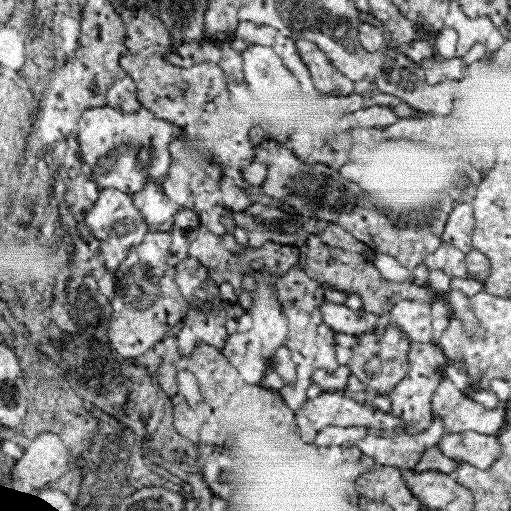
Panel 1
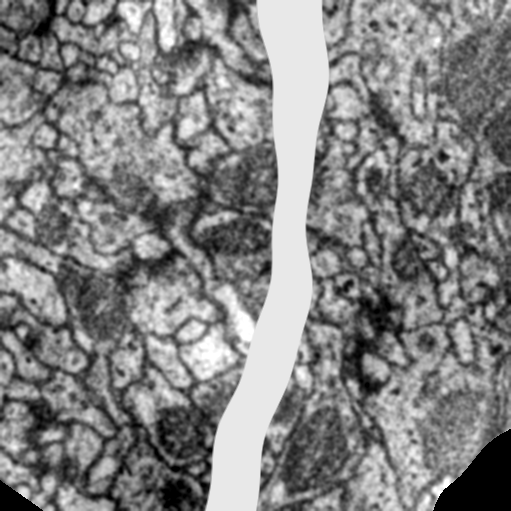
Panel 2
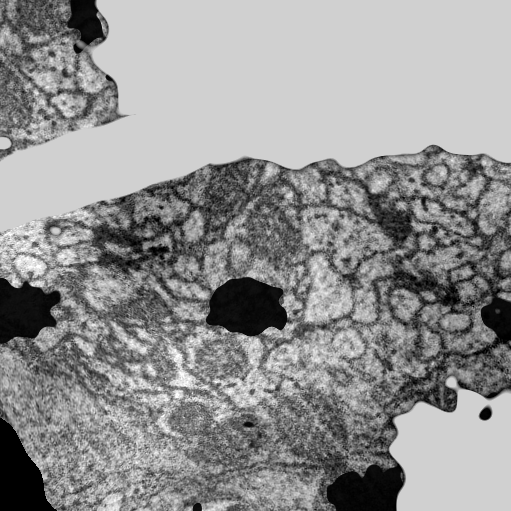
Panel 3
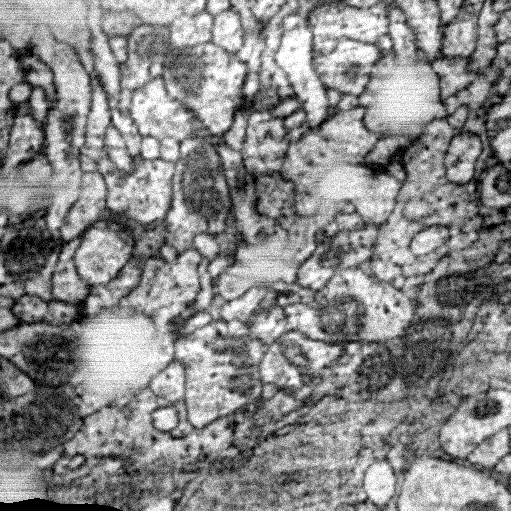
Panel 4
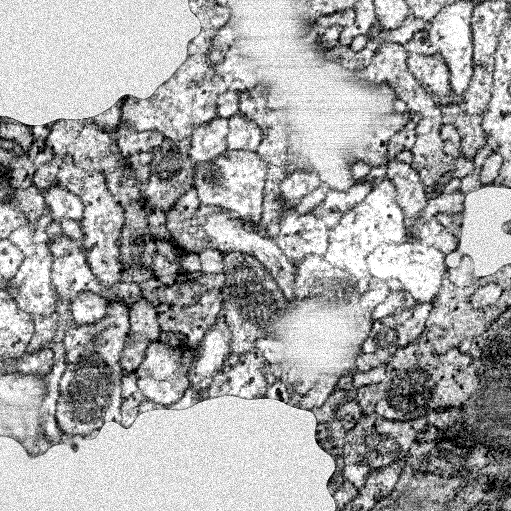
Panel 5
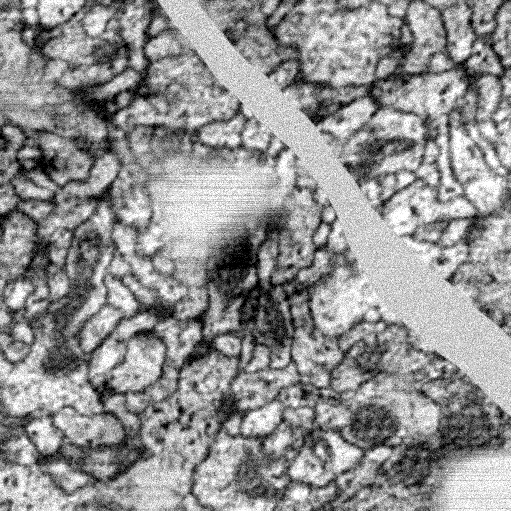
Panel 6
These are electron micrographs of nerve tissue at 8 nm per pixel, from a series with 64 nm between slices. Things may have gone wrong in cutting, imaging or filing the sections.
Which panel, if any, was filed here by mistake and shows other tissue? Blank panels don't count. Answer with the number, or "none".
none

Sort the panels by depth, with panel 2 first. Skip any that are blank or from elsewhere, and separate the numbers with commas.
2, 3, 5, 4, 1, 6

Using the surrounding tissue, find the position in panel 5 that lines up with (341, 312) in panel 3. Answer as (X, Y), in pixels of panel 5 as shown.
(436, 266)

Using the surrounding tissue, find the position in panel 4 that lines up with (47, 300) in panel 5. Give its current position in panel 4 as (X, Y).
(1, 159)

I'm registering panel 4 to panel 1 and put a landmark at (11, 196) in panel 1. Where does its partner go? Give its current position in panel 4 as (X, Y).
(293, 465)

